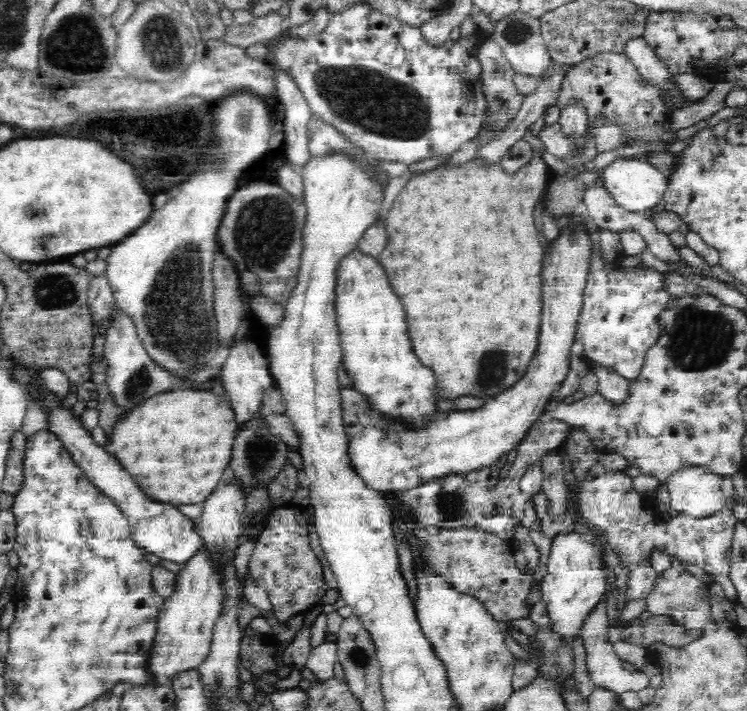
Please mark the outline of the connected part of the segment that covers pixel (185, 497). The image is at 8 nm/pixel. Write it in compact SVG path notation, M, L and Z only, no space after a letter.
M174 388L164 394L155 394L126 412L122 411L110 432L110 446L114 449L113 455L152 501L177 507L182 504L200 504L208 498L212 488L221 479L222 470L230 462L235 426L234 413L225 397L206 389Z

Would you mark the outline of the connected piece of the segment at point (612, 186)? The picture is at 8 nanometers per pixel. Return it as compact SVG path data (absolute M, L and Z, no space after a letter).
M642 156L632 158L616 158L608 166L602 168L602 185L615 203L628 212L644 213L663 202L663 196L668 186L668 179L656 166L652 166Z

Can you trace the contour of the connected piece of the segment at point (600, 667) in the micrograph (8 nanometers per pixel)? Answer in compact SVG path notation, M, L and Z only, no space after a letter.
M603 599L592 610L590 618L584 623L584 631L582 634L582 644L586 651L586 665L592 683L594 683L595 687L606 688L616 695L624 694L624 692L640 692L640 690L644 690L649 686L648 676L641 671L626 670L626 668L622 667L622 660L617 656L612 642L609 642L608 629L606 602Z

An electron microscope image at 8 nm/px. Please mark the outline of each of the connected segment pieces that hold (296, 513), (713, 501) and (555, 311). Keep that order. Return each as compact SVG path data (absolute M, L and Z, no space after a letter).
M285 505L276 507L267 518L266 528L254 539L254 550L247 569L247 578L256 588L268 593L271 612L280 626L298 614L318 610L329 589L324 582L322 566L310 548L309 513L304 507Z
M706 467L681 468L671 474L665 484L673 514L701 519L729 506L721 487L721 475L708 472Z
M568 220L564 228L560 229L560 232L548 241L546 248L544 248L544 254L542 254L542 268L540 268L540 298L542 298L542 306L540 307L540 316L539 316L539 325L538 325L538 336L536 339L537 345L536 350L534 351L534 356L530 359L528 363L528 368L524 373L524 376L520 377L520 380L517 380L511 387L504 389L504 392L500 392L496 396L484 400L484 402L473 409L468 409L465 411L432 411L431 413L425 414L425 417L419 418L418 420L406 419L406 417L392 417L386 415L376 408L376 405L372 403L370 398L364 396L358 389L354 390L341 390L341 411L342 411L342 420L344 425L344 430L346 434L346 439L348 439L347 445L347 455L349 460L350 468L354 473L354 476L357 476L365 485L366 488L370 490L378 491L381 493L392 493L395 494L401 490L410 490L412 488L418 488L422 484L432 482L432 480L443 479L444 476L450 475L467 475L470 472L476 472L480 468L488 468L492 464L496 464L497 461L506 456L510 450L517 448L519 443L528 435L528 430L538 422L542 414L548 412L548 410L553 406L553 397L554 392L560 390L560 386L564 384L564 380L568 378L568 370L570 370L571 356L574 349L574 346L578 343L576 338L576 332L578 332L580 316L582 316L582 311L584 310L584 294L586 291L587 278L591 271L592 266L592 256L594 256L594 241L592 241L593 233L589 229L589 225L586 221L576 221Z

